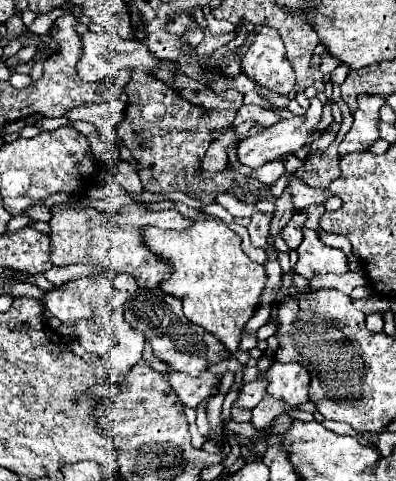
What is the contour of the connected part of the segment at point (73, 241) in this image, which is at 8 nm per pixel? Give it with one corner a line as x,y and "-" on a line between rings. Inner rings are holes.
68,202
52,208
50,218
50,260
56,266
70,266
70,264
90,264
104,270
112,270
114,274
132,274
138,278
138,286
144,290
156,288
170,268
158,256
154,256
140,238
140,228
146,224
158,228
186,228
190,220
178,214
176,210
162,210
162,212
146,212
144,216
138,212
120,212
108,214
88,206
72,206

